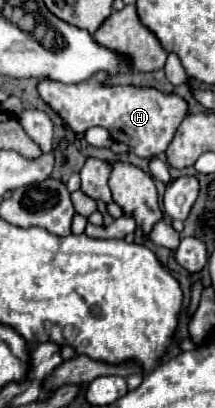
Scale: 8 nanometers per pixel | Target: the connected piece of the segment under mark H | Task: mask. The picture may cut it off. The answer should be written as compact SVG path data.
M98 71L90 79L74 85L58 83L54 79L40 79L38 93L76 133L84 133L86 129L100 125L110 131L114 141L126 143L138 157L152 159L164 153L170 139L174 139L174 131L188 115L188 103L180 95L162 93L154 87L108 85L106 81L106 71Z

